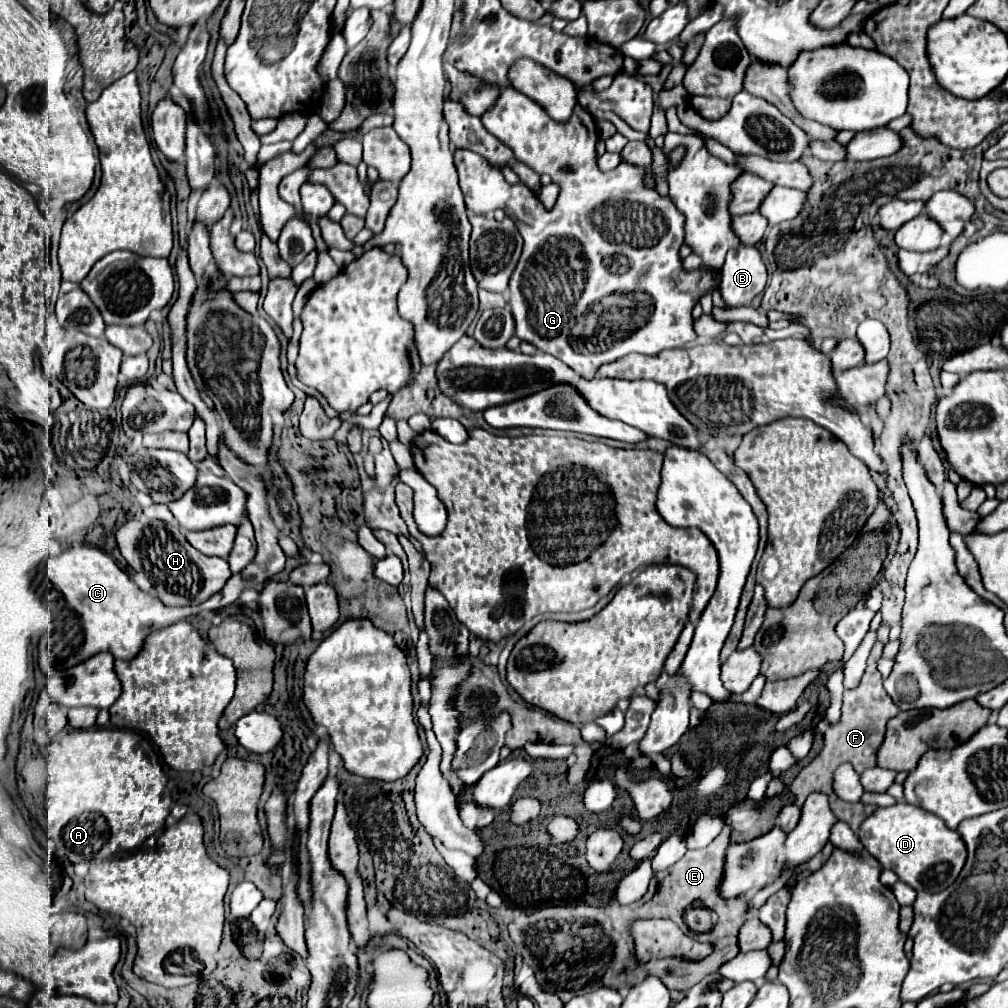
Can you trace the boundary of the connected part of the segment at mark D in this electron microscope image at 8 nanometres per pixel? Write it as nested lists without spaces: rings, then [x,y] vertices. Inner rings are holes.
[[[894,803],[890,807],[878,807],[868,819],[864,819],[864,823],[860,825],[858,831],[858,839],[864,845],[864,849],[874,855],[884,869],[890,869],[898,875],[900,881],[904,881],[906,885],[910,885],[916,891],[930,891],[930,893],[940,893],[946,887],[950,887],[956,877],[960,875],[964,863],[966,863],[966,845],[962,841],[962,837],[958,835],[958,831],[944,827],[944,821],[920,807],[914,807],[910,803]]]

